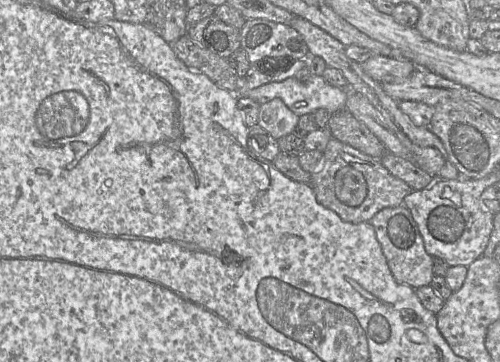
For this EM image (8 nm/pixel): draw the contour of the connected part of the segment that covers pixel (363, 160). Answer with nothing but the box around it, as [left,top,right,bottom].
[311,137,413,223]

